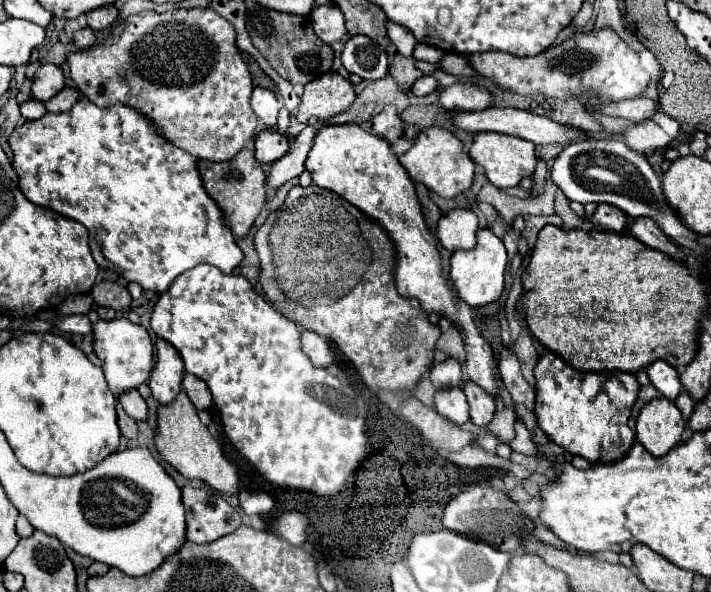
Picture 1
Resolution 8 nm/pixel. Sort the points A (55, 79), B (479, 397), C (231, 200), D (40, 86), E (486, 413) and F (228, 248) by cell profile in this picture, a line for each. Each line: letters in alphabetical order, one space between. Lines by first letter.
A D
B E
C
F

